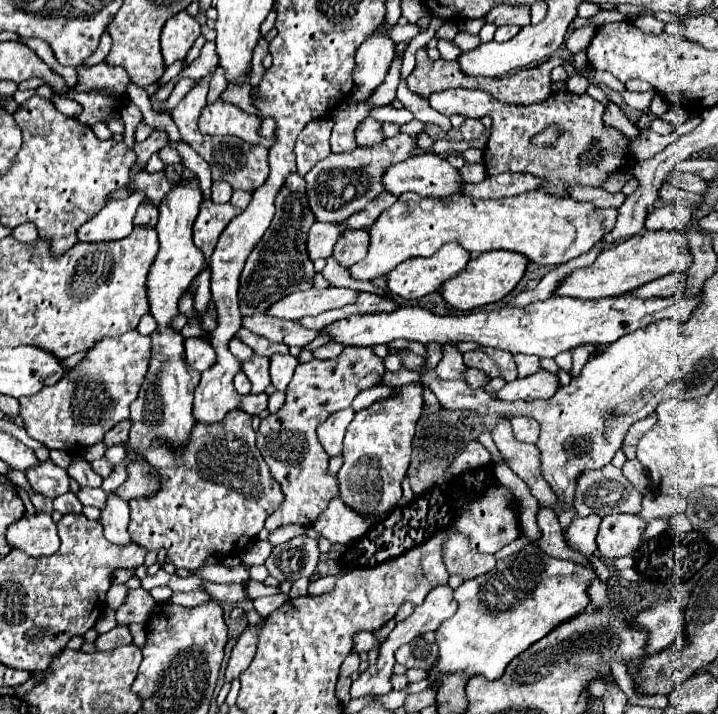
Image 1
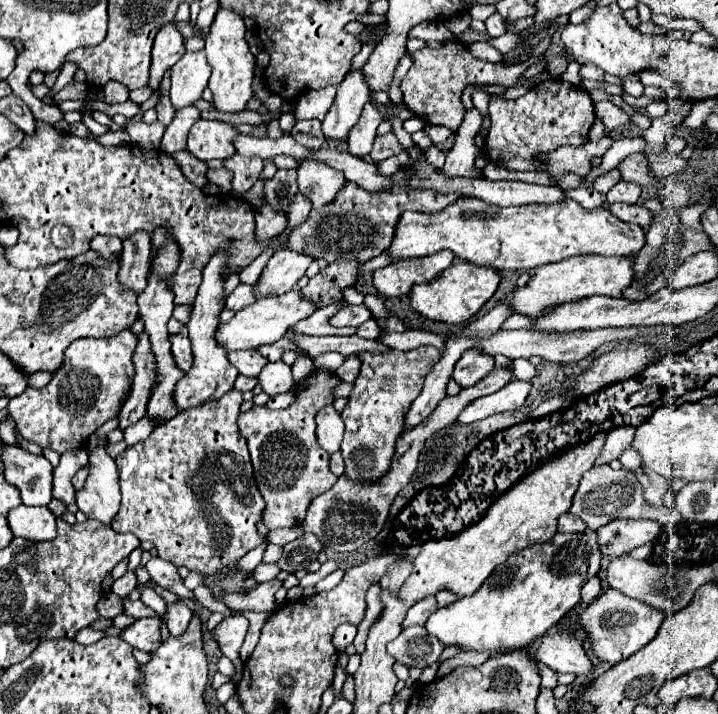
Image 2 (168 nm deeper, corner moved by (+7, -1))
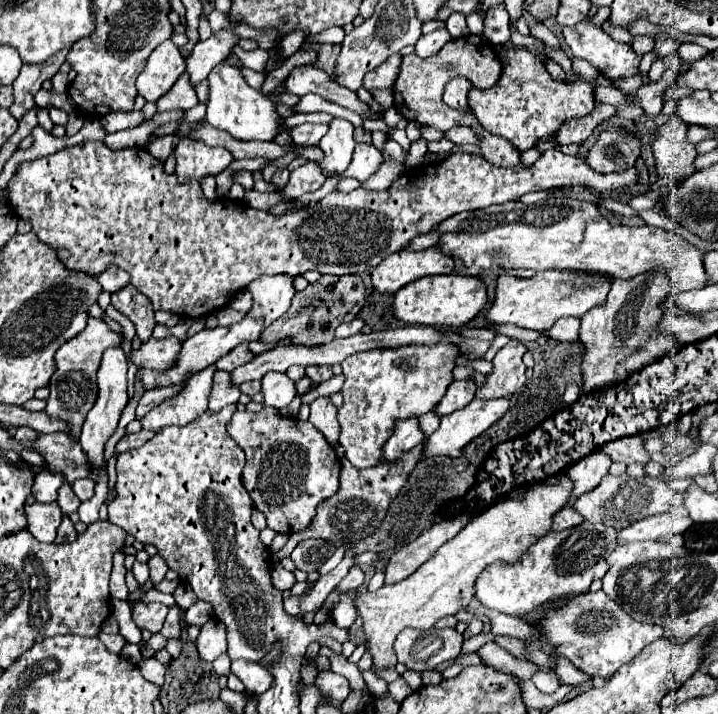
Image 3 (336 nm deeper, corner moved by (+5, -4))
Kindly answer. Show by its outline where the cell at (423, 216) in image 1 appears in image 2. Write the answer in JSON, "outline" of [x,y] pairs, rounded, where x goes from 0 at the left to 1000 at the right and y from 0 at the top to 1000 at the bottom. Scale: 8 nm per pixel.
{"outline":[[[643,277],[621,294],[591,300],[563,297],[549,328],[540,356],[552,364],[602,359],[613,350],[627,350],[632,359],[691,378],[741,378],[755,370],[780,367],[808,356],[875,359],[883,361],[897,347],[897,322],[886,314],[872,314],[844,291],[816,294],[799,280],[772,286],[735,289],[685,289],[666,277]]]}

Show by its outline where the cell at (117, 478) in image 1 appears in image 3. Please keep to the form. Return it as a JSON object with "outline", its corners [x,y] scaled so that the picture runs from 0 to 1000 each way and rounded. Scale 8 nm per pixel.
{"outline":[[[292,511],[281,517],[276,525],[267,525],[267,536],[256,542],[256,550],[242,559],[231,559],[220,570],[214,570],[206,581],[195,587],[198,601],[228,601],[234,595],[259,595],[270,590],[290,570],[290,556],[295,545],[295,525],[301,514]]]}

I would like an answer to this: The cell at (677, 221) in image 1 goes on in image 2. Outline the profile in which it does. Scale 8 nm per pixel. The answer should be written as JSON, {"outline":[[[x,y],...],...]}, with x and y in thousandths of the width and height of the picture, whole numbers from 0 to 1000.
{"outline":[[[852,286],[850,297],[864,305],[866,311],[880,311],[891,314],[897,322],[903,322],[903,314],[908,311],[908,297],[900,294],[891,286]]]}

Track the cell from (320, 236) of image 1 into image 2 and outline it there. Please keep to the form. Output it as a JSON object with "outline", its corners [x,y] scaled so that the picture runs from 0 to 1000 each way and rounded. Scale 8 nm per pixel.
{"outline":[[[401,347],[396,353],[384,353],[365,378],[362,392],[354,401],[354,415],[373,417],[407,406],[432,367],[435,364],[429,364],[429,359],[412,359],[412,353],[401,353]]]}

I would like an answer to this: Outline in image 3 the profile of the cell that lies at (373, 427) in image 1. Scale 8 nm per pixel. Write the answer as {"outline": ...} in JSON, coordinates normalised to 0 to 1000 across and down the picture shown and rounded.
{"outline":[[[610,480],[610,483],[565,483],[552,489],[515,489],[493,494],[476,506],[476,522],[482,525],[482,534],[476,542],[479,567],[471,573],[471,590],[476,598],[474,623],[482,629],[482,643],[493,654],[499,657],[521,654],[532,643],[532,626],[538,615],[543,615],[552,587],[591,581],[613,564],[624,539],[632,534],[630,514],[635,497],[638,492],[632,483]]]}

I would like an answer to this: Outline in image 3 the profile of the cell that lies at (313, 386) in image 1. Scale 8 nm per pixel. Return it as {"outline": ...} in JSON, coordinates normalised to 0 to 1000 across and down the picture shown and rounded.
{"outline":[[[368,570],[359,578],[337,573],[329,576],[326,584],[320,587],[318,606],[343,634],[337,676],[348,688],[354,710],[370,721],[373,738],[379,744],[398,749],[421,744],[435,730],[443,704],[448,704],[451,699],[462,696],[471,688],[474,646],[468,640],[465,626],[457,623],[451,609],[432,590],[415,590],[415,587],[407,590],[407,584],[393,584],[382,570]]]}

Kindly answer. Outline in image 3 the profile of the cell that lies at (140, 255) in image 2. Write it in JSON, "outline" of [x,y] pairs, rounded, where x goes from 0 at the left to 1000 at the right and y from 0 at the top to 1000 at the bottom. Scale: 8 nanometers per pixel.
{"outline":[[[175,399],[170,402],[170,408],[159,408],[156,427],[187,452],[189,469],[195,478],[203,478],[212,472],[212,461],[217,455],[212,424],[209,419],[203,419],[203,413],[198,413],[195,408],[187,408],[187,399]]]}

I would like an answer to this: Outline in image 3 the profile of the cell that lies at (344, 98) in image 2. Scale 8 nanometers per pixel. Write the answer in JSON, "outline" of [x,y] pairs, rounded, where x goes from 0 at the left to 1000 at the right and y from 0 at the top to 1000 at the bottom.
{"outline":[[[465,164],[457,175],[457,186],[443,200],[443,206],[451,211],[451,223],[446,225],[446,234],[454,242],[454,248],[482,239],[490,223],[493,203],[496,203],[493,175],[482,167]]]}

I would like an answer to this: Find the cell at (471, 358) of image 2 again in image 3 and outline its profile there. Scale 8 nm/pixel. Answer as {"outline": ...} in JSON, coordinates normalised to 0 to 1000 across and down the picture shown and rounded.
{"outline":[[[660,531],[632,534],[624,542],[624,548],[616,556],[616,562],[607,567],[607,578],[616,584],[616,581],[627,581],[630,576],[638,576],[638,573],[649,570],[660,559],[660,548],[663,548]]]}

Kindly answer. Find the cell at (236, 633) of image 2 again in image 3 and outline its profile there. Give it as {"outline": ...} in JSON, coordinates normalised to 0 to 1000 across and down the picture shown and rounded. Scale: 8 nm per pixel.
{"outline":[[[304,867],[290,870],[287,875],[281,875],[279,892],[273,895],[273,906],[281,923],[287,926],[298,926],[301,920],[306,920],[309,915],[315,915],[315,878],[309,878],[309,873],[304,873]]]}

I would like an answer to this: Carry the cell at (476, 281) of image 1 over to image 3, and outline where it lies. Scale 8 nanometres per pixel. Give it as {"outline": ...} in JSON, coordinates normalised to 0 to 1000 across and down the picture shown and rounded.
{"outline":[[[599,385],[571,399],[563,399],[549,413],[549,441],[571,455],[602,455],[638,461],[655,452],[680,424],[677,399],[666,388],[655,385]]]}

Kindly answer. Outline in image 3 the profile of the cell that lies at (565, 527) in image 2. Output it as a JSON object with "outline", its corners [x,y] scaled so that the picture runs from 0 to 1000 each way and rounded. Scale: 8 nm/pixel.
{"outline":[[[786,710],[783,716],[777,716],[777,718],[772,721],[772,735],[769,735],[769,741],[772,741],[772,744],[786,744],[786,741],[802,738],[808,730],[813,730],[811,721],[805,721],[797,710]]]}

